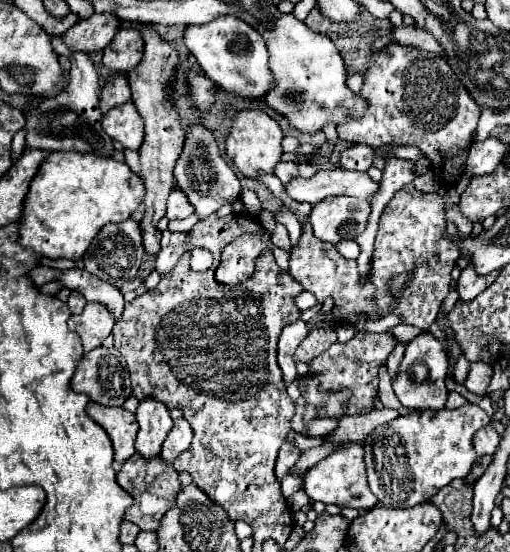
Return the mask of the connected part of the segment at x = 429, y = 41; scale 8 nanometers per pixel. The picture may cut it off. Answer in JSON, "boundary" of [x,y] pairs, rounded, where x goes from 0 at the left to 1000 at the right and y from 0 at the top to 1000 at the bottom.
{"boundary":[[[806,45],[775,49],[771,53],[771,74],[778,74],[782,82],[802,82],[802,85],[818,85],[818,89],[829,89],[829,92],[845,92],[845,96],[869,100],[876,107],[873,85],[841,56],[814,53]]]}

